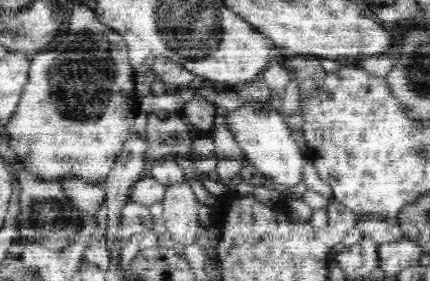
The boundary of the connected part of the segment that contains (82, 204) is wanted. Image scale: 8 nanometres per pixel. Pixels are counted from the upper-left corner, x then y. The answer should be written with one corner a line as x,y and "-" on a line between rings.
76,178
61,182
75,206
79,206
89,217
95,217
101,205
106,203
107,190
104,184
90,184

